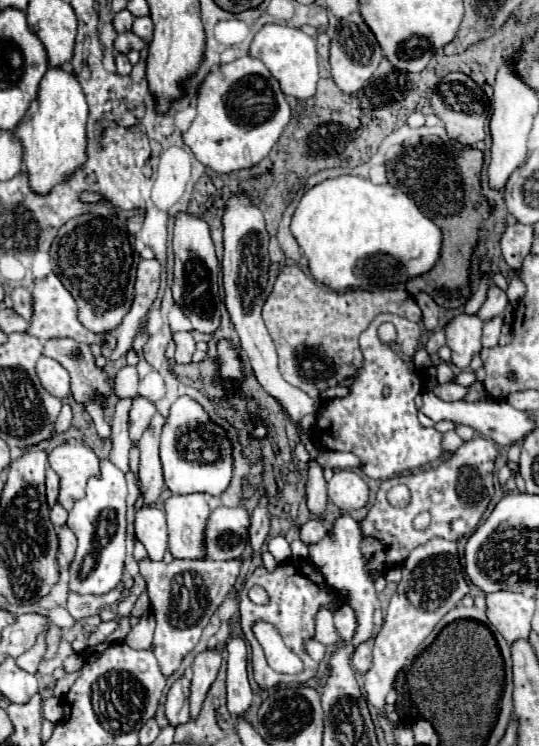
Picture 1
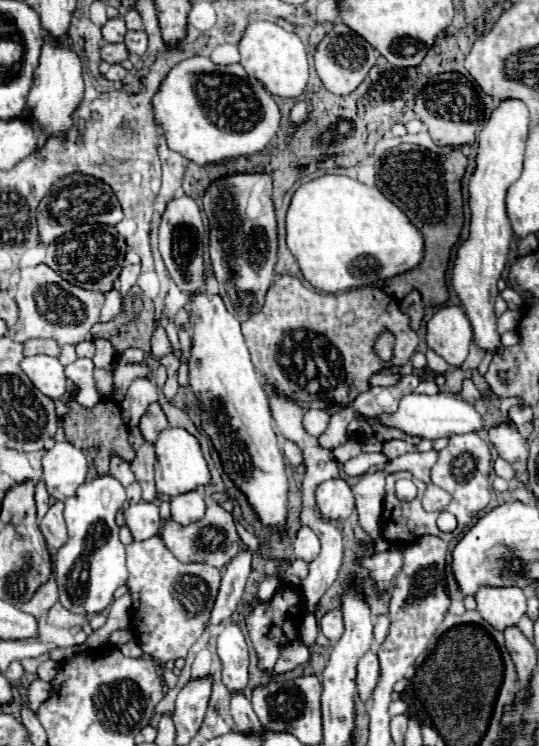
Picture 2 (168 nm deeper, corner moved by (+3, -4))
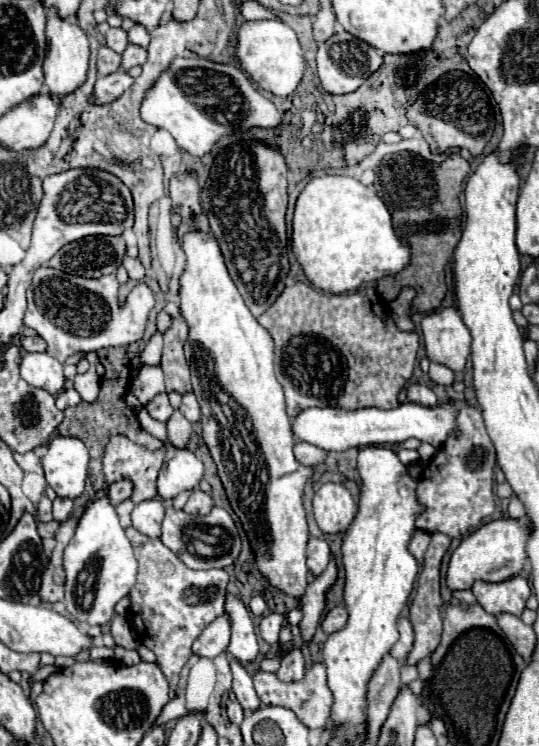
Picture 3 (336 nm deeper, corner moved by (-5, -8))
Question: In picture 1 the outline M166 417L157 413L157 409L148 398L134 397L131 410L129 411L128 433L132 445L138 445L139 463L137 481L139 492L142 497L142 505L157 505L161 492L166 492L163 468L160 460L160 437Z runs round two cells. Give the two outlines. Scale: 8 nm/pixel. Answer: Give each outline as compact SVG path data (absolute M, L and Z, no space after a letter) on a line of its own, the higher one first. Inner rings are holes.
M141 396L134 397L128 420L128 433L132 445L139 445L140 437L149 428L152 417L156 413L156 407L148 398Z
M156 413L146 432L139 440L137 481L142 505L157 505L161 492L166 492L163 468L160 460L160 437L166 417Z

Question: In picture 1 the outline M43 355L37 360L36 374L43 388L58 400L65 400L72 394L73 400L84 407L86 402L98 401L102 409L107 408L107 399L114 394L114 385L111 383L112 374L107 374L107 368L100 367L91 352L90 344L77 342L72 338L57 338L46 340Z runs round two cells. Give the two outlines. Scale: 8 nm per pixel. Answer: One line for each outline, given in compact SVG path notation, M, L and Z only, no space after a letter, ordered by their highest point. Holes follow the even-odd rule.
M57 338L46 340L44 343L43 355L57 360L70 376L70 389L73 400L84 407L86 402L98 401L102 409L107 408L107 399L114 394L114 385L111 383L112 374L107 374L107 368L100 367L96 358L91 352L90 344L77 342L72 338Z
M41 355L36 364L36 374L43 388L58 400L65 400L71 394L70 376L57 360Z

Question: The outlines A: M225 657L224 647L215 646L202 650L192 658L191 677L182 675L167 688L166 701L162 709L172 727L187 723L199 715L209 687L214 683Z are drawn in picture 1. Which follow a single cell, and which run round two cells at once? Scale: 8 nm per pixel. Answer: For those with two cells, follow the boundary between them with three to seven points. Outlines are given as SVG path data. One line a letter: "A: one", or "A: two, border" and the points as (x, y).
A: two, border (190, 678), (188, 698), (189, 715), (191, 718)

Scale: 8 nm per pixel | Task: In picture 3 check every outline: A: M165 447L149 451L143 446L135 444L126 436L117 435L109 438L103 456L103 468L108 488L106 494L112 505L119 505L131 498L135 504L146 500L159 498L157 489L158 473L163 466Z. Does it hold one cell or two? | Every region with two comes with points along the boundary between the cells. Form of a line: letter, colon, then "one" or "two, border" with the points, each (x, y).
A: two, border (108, 485), (122, 477), (129, 477), (133, 483), (131, 497)

